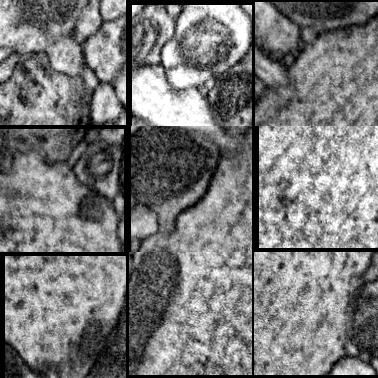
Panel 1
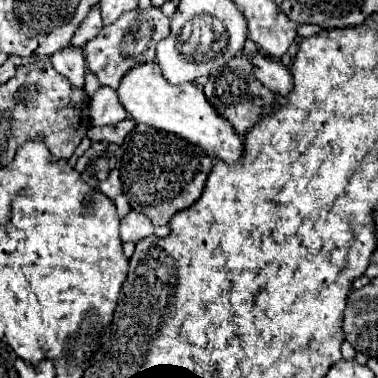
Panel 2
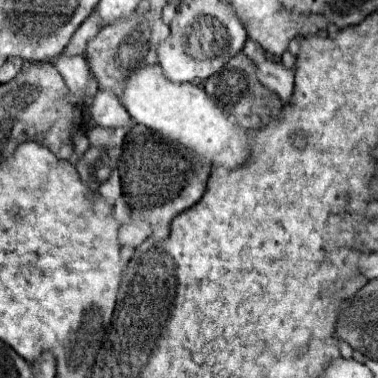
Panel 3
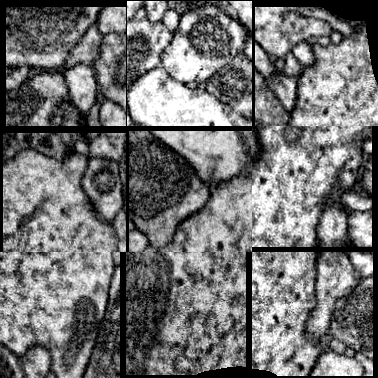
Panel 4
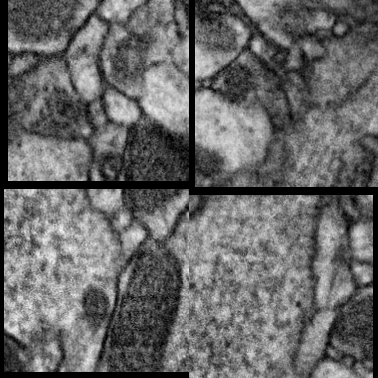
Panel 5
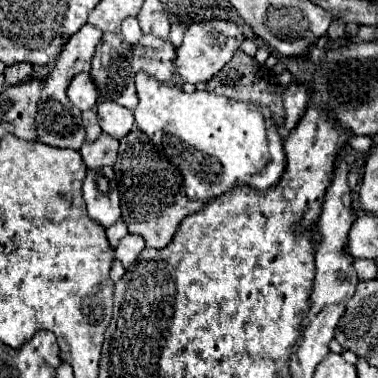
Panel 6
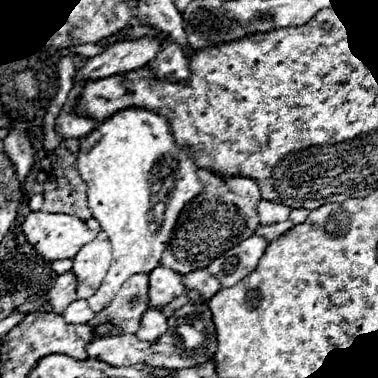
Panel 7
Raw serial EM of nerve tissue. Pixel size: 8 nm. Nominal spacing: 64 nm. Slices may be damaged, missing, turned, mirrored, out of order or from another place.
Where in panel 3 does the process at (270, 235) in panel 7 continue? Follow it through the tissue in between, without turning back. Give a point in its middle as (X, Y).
(121, 213)

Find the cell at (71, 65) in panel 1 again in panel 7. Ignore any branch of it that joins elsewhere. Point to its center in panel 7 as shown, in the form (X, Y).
(153, 324)

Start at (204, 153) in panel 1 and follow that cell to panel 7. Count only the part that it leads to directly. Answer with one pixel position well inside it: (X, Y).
(223, 216)

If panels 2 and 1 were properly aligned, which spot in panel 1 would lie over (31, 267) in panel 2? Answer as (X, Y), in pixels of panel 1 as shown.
(36, 271)

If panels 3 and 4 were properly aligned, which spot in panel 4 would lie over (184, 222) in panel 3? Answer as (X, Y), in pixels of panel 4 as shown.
(187, 227)

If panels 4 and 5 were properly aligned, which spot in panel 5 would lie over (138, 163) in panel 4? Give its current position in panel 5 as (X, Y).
(143, 150)

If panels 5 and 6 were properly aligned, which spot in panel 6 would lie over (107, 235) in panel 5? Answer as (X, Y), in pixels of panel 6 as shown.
(104, 242)

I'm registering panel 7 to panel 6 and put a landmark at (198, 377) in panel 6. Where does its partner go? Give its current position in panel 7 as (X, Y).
(352, 95)

